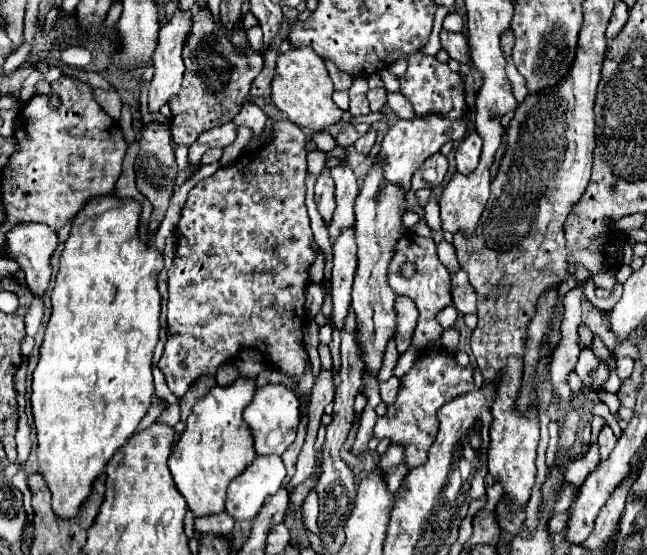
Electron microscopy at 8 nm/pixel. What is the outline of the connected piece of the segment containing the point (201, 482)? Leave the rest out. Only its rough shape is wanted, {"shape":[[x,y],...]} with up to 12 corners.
{"shape":[[242,375],[198,399],[170,471],[194,515],[222,513],[256,457]]}

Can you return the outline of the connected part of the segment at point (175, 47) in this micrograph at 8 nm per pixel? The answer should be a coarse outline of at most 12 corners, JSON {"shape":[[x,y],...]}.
{"shape":[[176,9],[152,55],[150,111],[180,91],[192,15]]}

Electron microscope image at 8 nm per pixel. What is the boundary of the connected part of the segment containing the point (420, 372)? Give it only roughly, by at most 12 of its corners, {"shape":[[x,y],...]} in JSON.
{"shape":[[422,351],[374,435],[424,465],[438,409],[474,389],[474,367]]}

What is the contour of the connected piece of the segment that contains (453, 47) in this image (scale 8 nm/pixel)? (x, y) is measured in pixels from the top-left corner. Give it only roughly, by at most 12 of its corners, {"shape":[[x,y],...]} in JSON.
{"shape":[[442,29],[440,41],[452,59],[472,67],[464,33]]}

